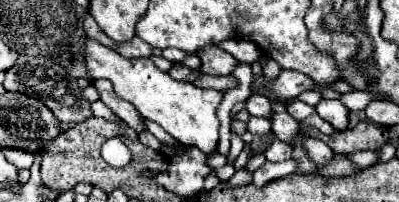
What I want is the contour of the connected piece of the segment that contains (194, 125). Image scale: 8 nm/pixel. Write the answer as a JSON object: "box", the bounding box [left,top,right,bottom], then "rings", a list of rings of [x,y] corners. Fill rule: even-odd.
{"box":[83,37,223,153],"rings":[[[85,37],[83,39],[83,57],[89,73],[89,81],[109,79],[115,87],[115,93],[133,103],[133,107],[147,119],[159,123],[171,137],[181,145],[195,145],[203,153],[211,153],[219,141],[219,121],[215,109],[221,103],[223,93],[213,89],[201,89],[191,83],[179,83],[171,79],[165,71],[157,69],[149,57],[125,59],[117,51],[103,47],[101,43]],[[141,101],[147,101],[141,105]]]}

